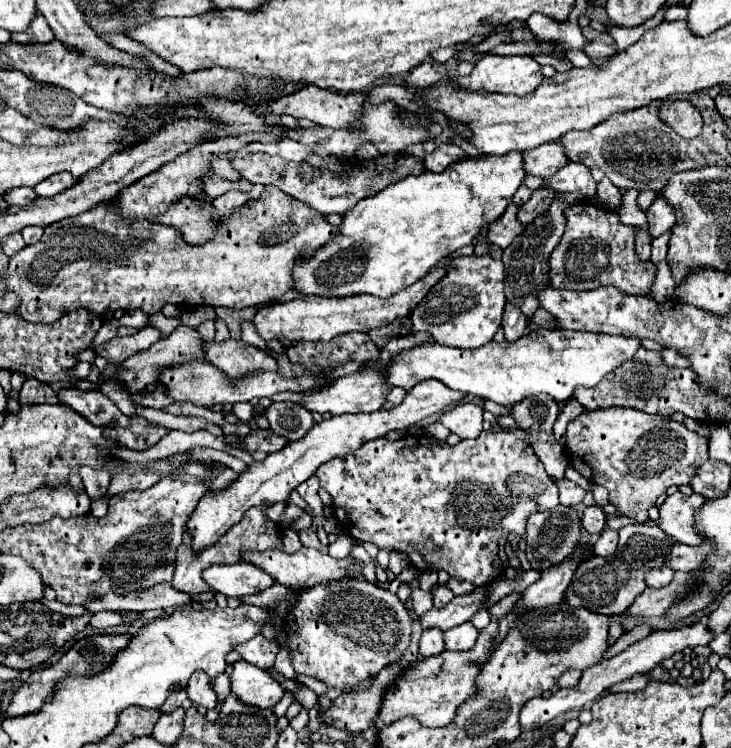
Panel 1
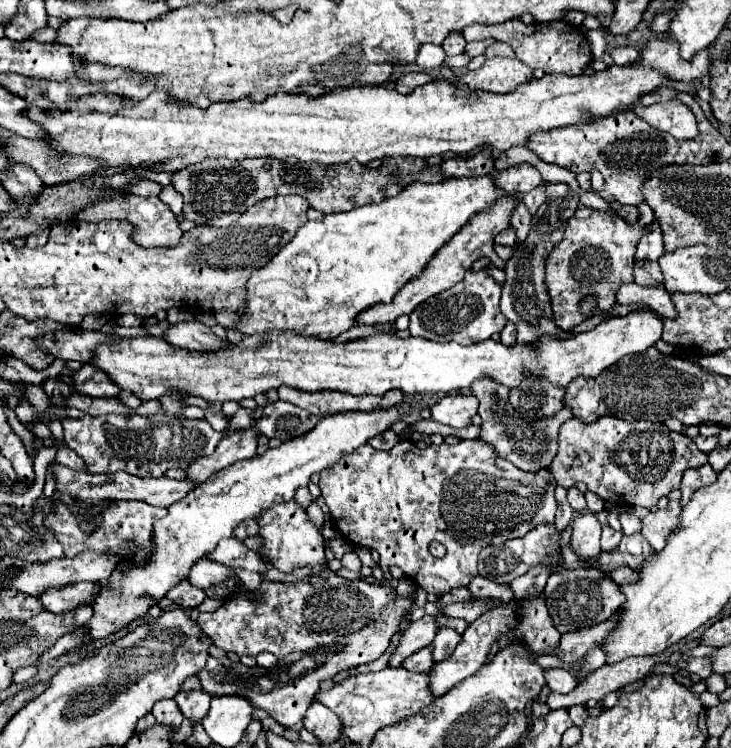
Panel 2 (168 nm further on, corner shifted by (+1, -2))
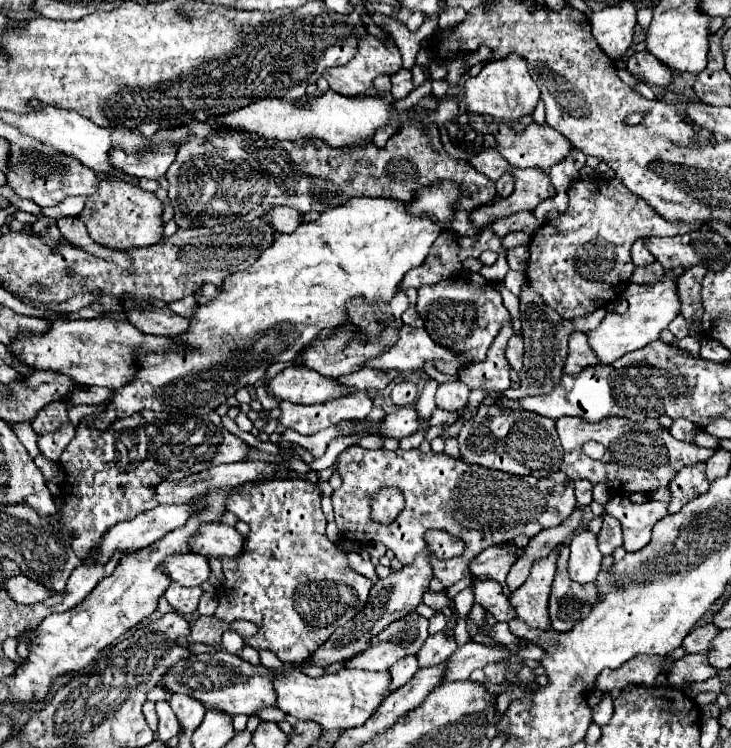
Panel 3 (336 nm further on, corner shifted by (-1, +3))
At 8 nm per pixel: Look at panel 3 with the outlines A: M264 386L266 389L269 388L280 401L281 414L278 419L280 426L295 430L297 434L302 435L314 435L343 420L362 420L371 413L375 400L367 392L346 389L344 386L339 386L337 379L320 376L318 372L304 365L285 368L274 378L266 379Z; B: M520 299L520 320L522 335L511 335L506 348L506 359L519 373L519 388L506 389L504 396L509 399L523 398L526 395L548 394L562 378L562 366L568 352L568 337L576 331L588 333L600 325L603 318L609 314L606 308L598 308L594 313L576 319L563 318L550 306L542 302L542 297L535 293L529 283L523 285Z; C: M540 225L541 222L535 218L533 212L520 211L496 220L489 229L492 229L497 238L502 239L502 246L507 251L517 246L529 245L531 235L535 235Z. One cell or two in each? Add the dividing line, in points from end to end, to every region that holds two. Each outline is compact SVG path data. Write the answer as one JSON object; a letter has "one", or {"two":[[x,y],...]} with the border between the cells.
{"A":{"two":[[355,392],[317,404],[298,404],[284,400],[280,401]]},"B":{"two":[[522,336],[524,353],[522,367],[518,372]]},"C":{"two":[[530,235],[522,230],[514,230],[509,231],[501,238]]}}

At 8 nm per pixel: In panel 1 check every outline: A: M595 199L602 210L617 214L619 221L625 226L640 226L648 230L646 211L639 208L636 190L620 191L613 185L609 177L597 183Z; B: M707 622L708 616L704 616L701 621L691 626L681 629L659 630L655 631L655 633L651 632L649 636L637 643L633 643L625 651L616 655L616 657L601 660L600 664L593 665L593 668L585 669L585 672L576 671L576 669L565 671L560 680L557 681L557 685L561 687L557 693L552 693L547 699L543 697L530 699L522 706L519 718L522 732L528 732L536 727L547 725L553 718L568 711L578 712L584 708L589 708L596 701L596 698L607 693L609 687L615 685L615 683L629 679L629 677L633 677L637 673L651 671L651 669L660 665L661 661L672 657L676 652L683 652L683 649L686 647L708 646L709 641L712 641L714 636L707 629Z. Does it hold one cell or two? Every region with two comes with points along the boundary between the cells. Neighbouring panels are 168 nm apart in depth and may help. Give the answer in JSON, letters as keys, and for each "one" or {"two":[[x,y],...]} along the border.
{"A":{"two":[[622,192],[620,203],[617,206],[612,206],[605,201],[598,203]]},"B":{"two":[[582,672],[578,681],[573,686],[561,688]]}}

